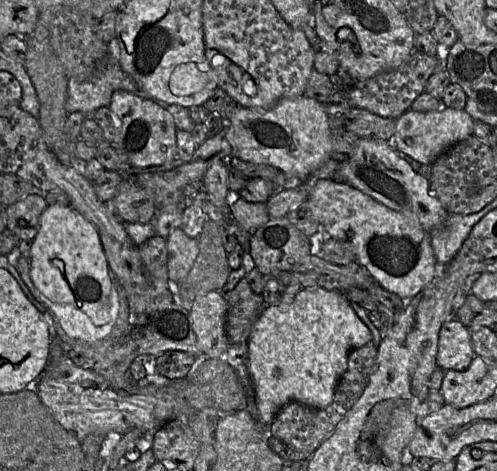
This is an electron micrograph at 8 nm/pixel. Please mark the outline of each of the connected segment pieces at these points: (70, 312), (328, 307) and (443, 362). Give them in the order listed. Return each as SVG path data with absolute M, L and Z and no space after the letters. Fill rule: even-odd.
M71 204L48 205L41 214L38 232L32 240L29 261L35 287L68 336L93 341L109 335L118 313L117 280L109 269L99 234L89 220Z
M301 288L291 302L267 305L247 340L257 422L270 426L277 412L290 402L311 408L328 406L347 368L349 353L372 340L370 330L339 290Z
M457 318L446 321L439 331L437 365L444 371L465 371L474 355L469 329Z

